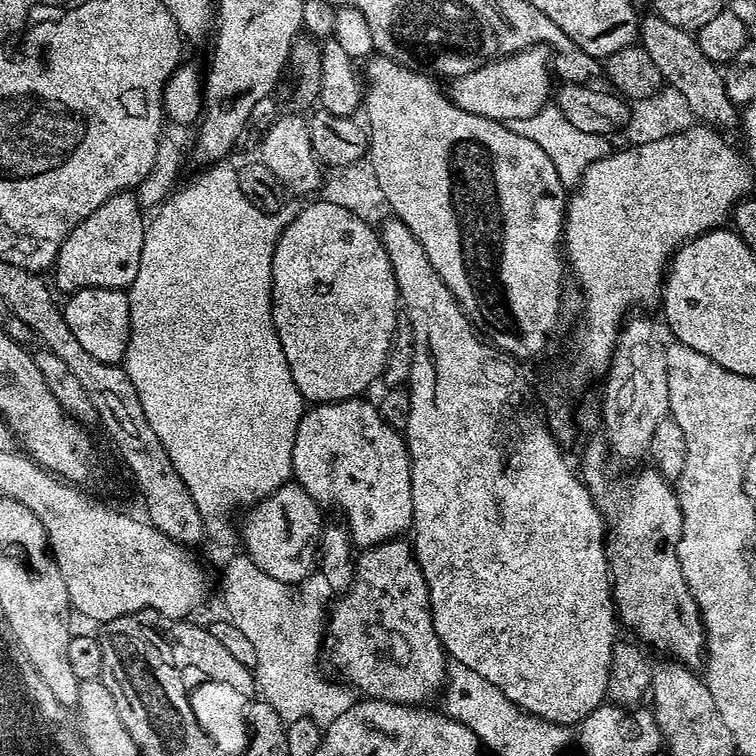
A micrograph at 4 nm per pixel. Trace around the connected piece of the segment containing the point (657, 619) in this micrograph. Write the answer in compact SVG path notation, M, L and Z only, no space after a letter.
M657 470L647 471L640 472L633 478L632 488L625 490L624 501L621 502L616 517L613 520L611 517L606 528L604 553L608 555L608 571L613 579L612 599L619 623L623 627L625 624L637 641L643 642L649 649L659 647L668 650L673 659L696 670L699 669L699 664L701 667L706 660L706 633L704 620L700 617L700 608L696 605L694 594L682 574L682 566L676 553L676 543L682 534L682 510L675 487Z

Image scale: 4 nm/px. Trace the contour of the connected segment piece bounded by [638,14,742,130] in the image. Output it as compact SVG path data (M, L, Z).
M657 14L644 16L640 21L639 43L650 54L654 66L662 74L664 84L678 90L686 98L693 117L705 126L717 130L732 128L741 121L741 113L733 104L730 87L720 73L721 65L711 60L699 48L697 37L691 31L672 26Z

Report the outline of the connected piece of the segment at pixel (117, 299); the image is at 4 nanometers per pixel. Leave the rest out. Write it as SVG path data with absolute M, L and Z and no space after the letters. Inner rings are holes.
M83 288L71 293L62 304L70 334L93 358L103 364L119 365L130 342L130 306L127 291L118 288Z

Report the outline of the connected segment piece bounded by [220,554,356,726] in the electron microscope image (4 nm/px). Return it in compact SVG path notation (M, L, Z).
M247 554L239 555L225 562L220 588L224 591L227 619L250 638L257 651L258 662L254 669L257 691L286 724L304 717L321 726L333 724L355 704L356 694L341 681L326 680L318 666L326 609L334 596L329 583L321 574L310 575L300 584L278 582L278 578L270 578L266 570L258 570Z

